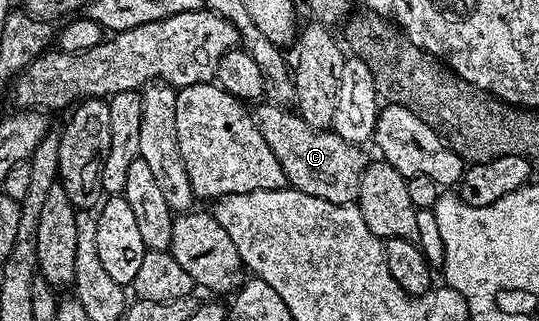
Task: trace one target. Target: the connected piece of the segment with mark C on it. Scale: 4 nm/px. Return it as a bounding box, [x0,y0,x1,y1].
[255,102,367,204]

